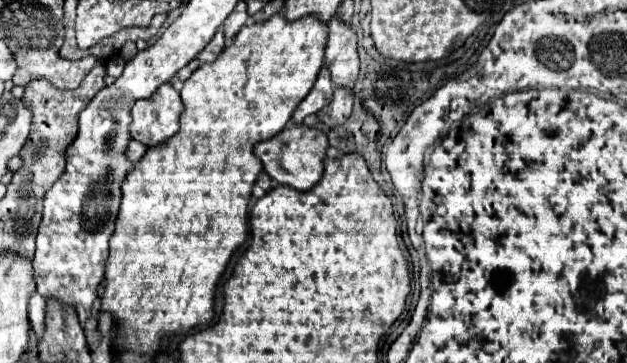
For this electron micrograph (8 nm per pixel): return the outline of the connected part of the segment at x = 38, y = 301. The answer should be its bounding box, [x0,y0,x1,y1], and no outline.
[29,293,45,339]

